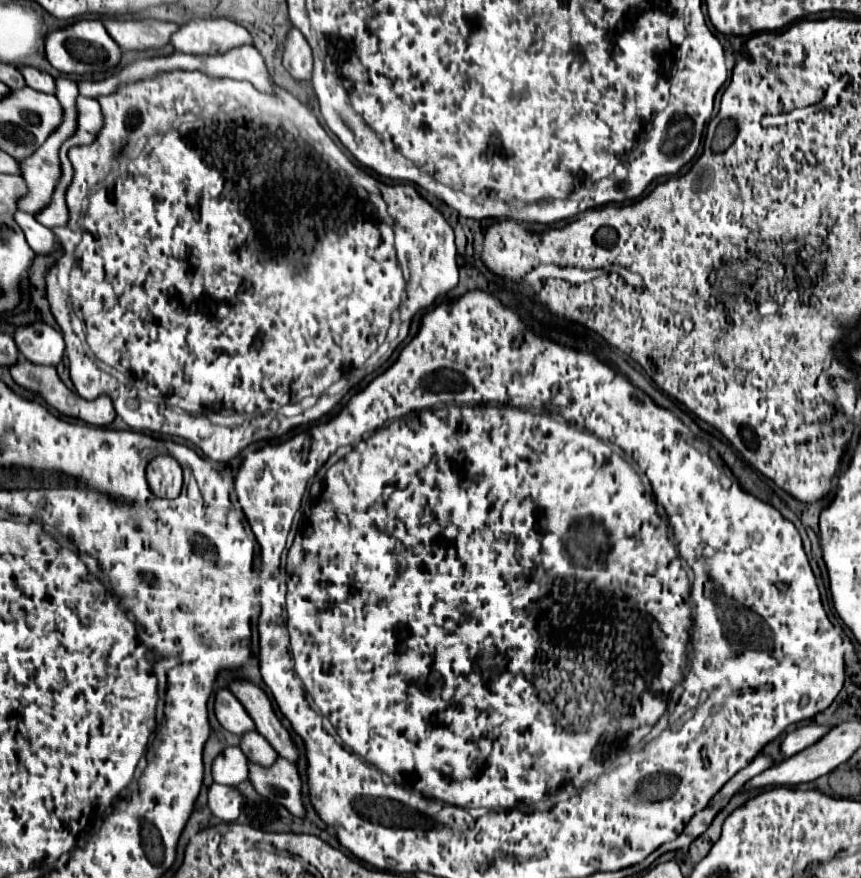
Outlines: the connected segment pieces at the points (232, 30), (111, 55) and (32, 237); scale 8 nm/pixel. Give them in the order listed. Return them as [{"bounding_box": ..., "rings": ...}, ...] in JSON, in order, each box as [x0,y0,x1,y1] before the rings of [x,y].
[{"bounding_box":[171,19,251,55],"rings":[[[189,19],[171,35],[171,45],[175,51],[203,55],[213,51],[229,51],[241,43],[251,43],[251,35],[245,27],[225,19]]]},{"bounding_box":[45,19,121,73],"rings":[[[79,19],[63,29],[51,31],[45,37],[45,53],[49,63],[61,71],[61,73],[99,73],[99,71],[111,71],[119,59],[121,59],[121,49],[119,45],[109,37],[105,31],[103,23],[97,19]]]},{"bounding_box":[13,211,55,253],"rings":[[[15,211],[13,219],[23,229],[25,239],[27,239],[29,247],[35,253],[51,253],[55,249],[55,235],[53,235],[53,231],[43,227],[41,223],[37,223],[33,219],[33,215],[23,213],[23,211]]]}]

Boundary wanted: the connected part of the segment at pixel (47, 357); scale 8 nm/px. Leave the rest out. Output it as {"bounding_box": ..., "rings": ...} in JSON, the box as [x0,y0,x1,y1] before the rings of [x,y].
{"bounding_box":[13,321,65,365],"rings":[[[43,321],[15,327],[13,339],[19,353],[37,365],[57,365],[65,351],[61,331],[49,327]]]}

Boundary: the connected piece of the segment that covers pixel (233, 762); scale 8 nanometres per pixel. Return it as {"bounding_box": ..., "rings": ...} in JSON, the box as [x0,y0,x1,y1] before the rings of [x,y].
{"bounding_box":[213,747,249,785],"rings":[[[227,747],[213,761],[213,779],[221,785],[239,785],[249,779],[249,759],[239,747]]]}

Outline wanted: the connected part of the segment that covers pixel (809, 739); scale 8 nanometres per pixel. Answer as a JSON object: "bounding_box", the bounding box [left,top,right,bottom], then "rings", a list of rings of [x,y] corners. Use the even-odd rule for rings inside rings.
{"bounding_box":[781,725,829,757],"rings":[[[805,725],[805,727],[791,729],[781,741],[781,753],[785,757],[791,757],[791,755],[803,751],[805,747],[809,747],[811,743],[815,743],[827,731],[829,731],[829,727],[819,727],[819,725]]]}

